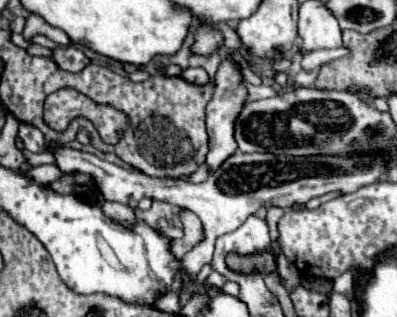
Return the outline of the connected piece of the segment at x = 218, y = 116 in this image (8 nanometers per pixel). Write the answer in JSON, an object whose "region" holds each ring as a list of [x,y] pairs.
{"region":[[[223,60],[215,74],[215,94],[213,94],[211,102],[207,104],[207,132],[209,132],[207,164],[211,166],[211,170],[217,170],[237,150],[235,118],[239,116],[239,110],[243,110],[247,96],[249,96],[249,92],[245,88],[245,80],[243,80],[241,72],[235,68],[235,64],[231,60]]]}

